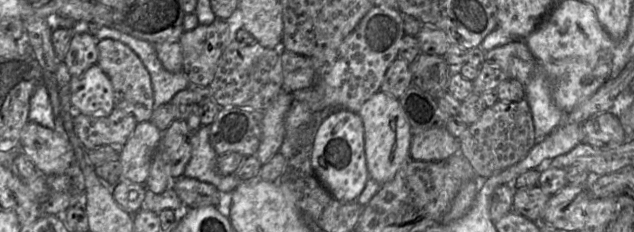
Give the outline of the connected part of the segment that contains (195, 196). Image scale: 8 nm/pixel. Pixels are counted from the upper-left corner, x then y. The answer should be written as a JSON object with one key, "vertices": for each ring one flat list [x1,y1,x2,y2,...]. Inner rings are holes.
{"vertices":[[180,176,173,180,172,188,185,207,197,208,207,205,217,207,222,194,211,183]]}

